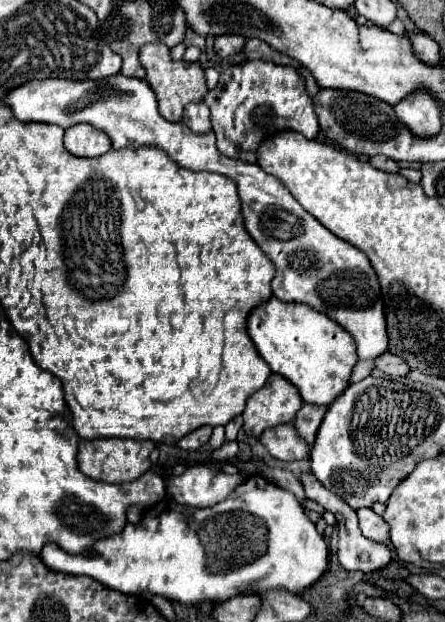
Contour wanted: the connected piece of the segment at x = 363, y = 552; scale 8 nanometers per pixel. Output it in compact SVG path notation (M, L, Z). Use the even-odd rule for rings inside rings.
M304 472L302 476L302 484L304 484L304 490L306 490L306 498L310 500L316 500L318 504L322 504L326 510L330 510L334 516L336 516L336 522L338 522L338 530L340 530L340 540L338 540L338 560L340 564L346 568L346 570L362 570L362 572L376 572L380 568L384 568L390 560L392 560L392 552L386 544L380 544L380 542L372 542L368 538L364 538L364 534L360 532L360 526L358 526L358 516L356 516L356 510L352 510L342 498L338 498L336 494L328 492L312 474Z

